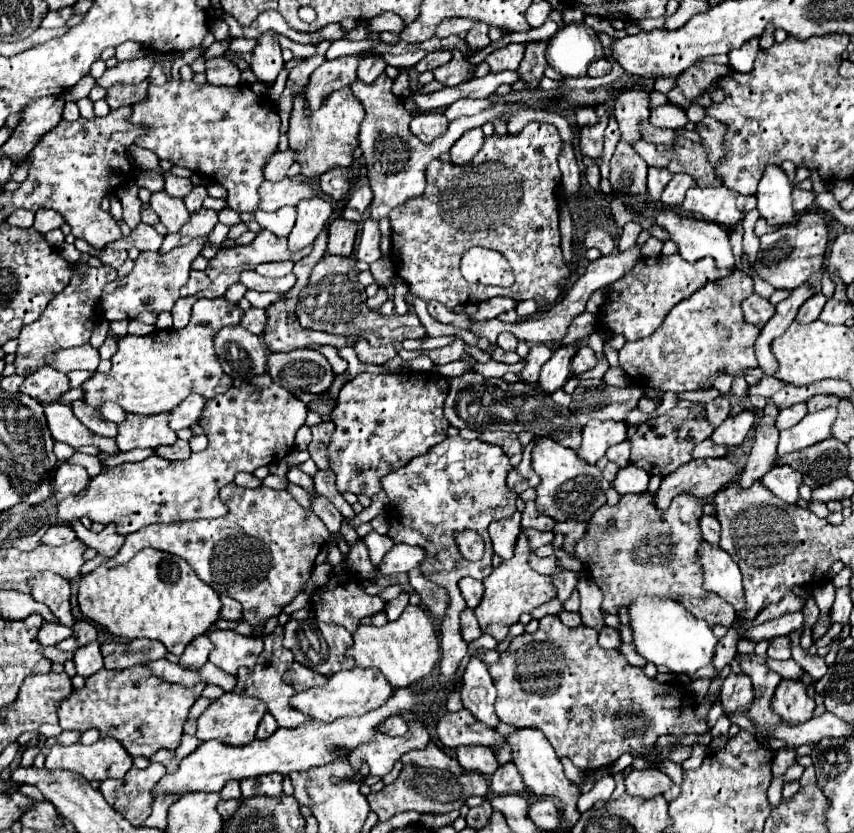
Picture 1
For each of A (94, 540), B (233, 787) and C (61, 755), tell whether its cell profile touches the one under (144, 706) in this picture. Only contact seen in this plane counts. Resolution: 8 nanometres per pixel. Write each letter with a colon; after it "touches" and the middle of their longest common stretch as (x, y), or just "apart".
A: apart
B: apart
C: touches (120, 743)

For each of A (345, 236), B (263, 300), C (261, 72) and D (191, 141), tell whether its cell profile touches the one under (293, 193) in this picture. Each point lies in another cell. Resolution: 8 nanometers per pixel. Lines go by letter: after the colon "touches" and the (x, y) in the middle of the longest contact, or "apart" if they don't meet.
A: apart
B: apart
C: apart
D: touches (258, 194)

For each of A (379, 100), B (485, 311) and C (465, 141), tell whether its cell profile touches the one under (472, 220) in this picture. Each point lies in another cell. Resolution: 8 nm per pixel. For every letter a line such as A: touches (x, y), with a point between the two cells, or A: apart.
A: touches (417, 195)
B: touches (501, 296)
C: touches (472, 158)

